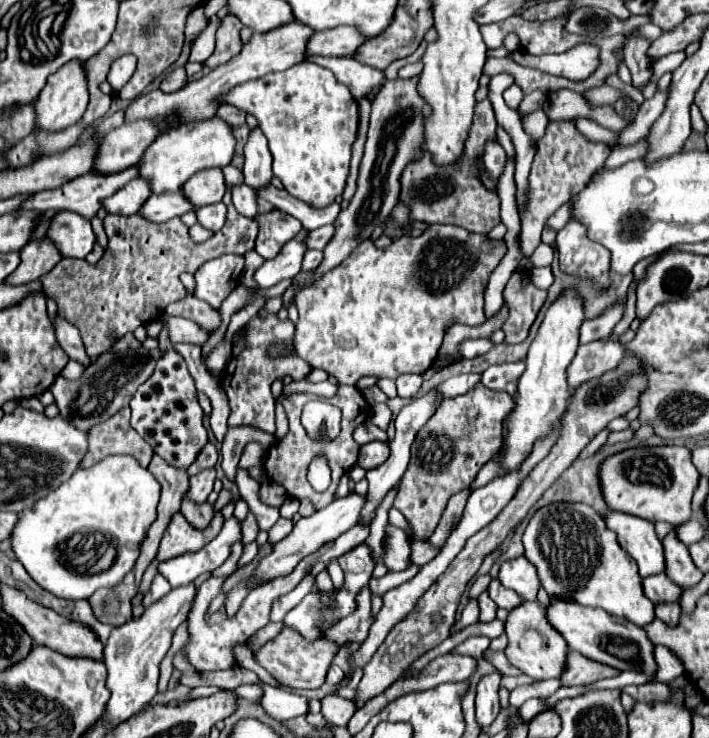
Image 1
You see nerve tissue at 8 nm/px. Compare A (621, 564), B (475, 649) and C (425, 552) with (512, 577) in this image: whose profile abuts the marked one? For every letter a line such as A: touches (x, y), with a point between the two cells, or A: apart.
A: touches (534, 567)
B: apart
C: apart

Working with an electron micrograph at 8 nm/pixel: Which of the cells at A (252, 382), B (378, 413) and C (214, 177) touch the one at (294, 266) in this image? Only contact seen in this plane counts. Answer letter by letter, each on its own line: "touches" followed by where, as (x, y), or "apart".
A: apart
B: apart
C: apart

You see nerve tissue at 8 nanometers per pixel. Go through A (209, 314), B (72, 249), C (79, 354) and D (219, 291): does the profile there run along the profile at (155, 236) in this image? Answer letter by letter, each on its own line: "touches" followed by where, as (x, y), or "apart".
A: touches (173, 301)
B: touches (74, 257)
C: touches (79, 334)
D: touches (217, 257)

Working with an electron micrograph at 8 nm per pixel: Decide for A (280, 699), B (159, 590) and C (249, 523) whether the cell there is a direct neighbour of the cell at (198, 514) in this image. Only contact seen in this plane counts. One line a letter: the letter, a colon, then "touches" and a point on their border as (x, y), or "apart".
A: apart
B: apart
C: apart

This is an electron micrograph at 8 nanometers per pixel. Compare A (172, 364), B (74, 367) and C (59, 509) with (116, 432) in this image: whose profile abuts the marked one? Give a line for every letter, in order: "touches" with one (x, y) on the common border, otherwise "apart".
A: touches (138, 432)
B: apart
C: touches (116, 454)

